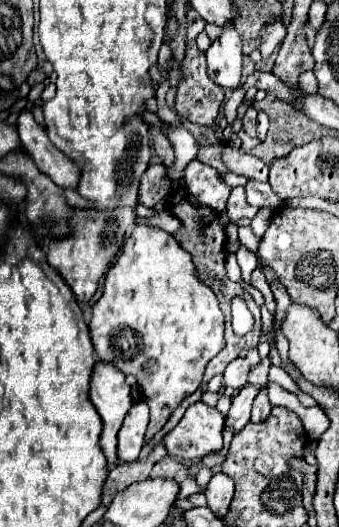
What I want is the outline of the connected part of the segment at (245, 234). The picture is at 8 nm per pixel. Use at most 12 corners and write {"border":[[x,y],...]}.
{"border":[[239,227],[239,241],[253,253],[257,251],[259,237],[249,227]]}

